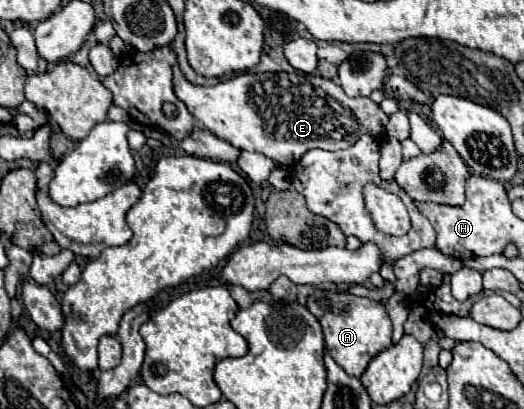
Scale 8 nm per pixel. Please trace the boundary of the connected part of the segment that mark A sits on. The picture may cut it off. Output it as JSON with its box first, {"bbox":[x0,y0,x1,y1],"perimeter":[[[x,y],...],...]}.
{"bbox":[306,288,392,378],"perimeter":[[[316,288],[306,302],[306,308],[318,318],[324,330],[324,342],[330,356],[338,366],[344,368],[348,376],[360,378],[370,360],[382,350],[392,346],[392,320],[382,302],[374,302],[368,298],[358,298],[348,292],[332,292]]]}

